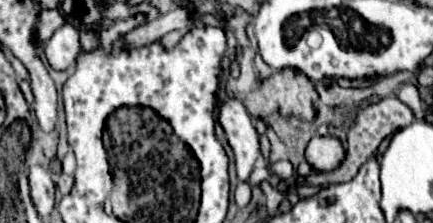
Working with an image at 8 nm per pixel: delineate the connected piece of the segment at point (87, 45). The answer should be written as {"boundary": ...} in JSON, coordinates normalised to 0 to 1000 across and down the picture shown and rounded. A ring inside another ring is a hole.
{"boundary":[[[196,130],[182,148],[182,184],[187,184],[187,229],[215,229],[219,211],[229,211],[229,175],[210,130]]]}

